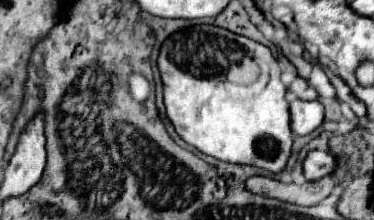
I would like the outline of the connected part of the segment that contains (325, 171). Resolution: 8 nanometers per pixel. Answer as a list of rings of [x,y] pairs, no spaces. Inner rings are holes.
[[[314,150],[304,160],[304,176],[306,180],[318,180],[324,176],[332,176],[336,170],[336,156],[330,152]]]

